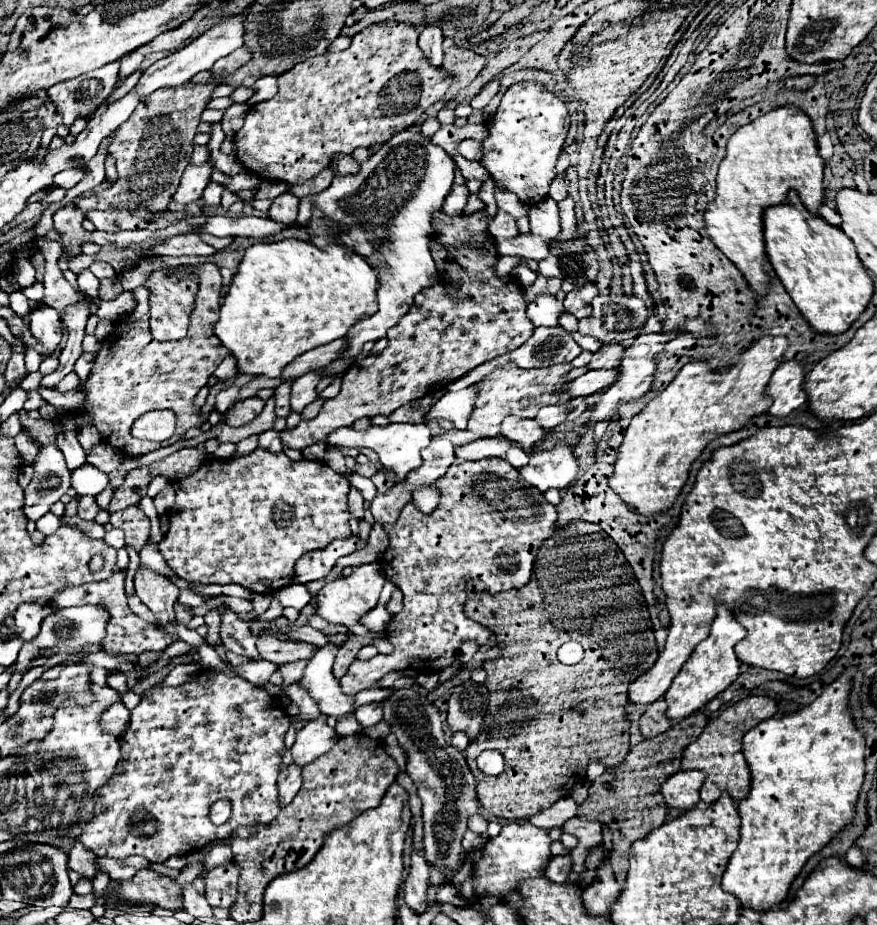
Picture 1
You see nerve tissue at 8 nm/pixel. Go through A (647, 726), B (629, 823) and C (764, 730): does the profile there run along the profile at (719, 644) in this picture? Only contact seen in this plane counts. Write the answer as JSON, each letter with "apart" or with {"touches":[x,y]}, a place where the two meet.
{"A":{"touches":[666,709]},"B":{"touches":[687,716]},"C":"apart"}

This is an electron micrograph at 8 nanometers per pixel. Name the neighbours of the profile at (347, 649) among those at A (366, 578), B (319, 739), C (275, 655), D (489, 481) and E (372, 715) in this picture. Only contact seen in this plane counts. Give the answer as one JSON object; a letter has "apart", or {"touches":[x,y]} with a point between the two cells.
{"A":{"touches":[359,635]},"B":"apart","C":"apart","D":{"touches":[347,669]},"E":"apart"}

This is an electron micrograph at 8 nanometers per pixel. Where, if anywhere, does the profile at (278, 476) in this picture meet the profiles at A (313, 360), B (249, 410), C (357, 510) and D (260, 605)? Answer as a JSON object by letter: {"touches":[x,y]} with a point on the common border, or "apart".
{"A":"apart","B":"apart","C":{"touches":[347,501]},"D":{"touches":[264,593]}}

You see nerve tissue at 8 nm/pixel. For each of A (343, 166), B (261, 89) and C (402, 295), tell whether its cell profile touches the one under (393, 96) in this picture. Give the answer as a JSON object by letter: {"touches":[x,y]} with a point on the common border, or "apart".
{"A":{"touches":[338,154]},"B":{"touches":[271,97]},"C":{"touches":[391,136]}}

